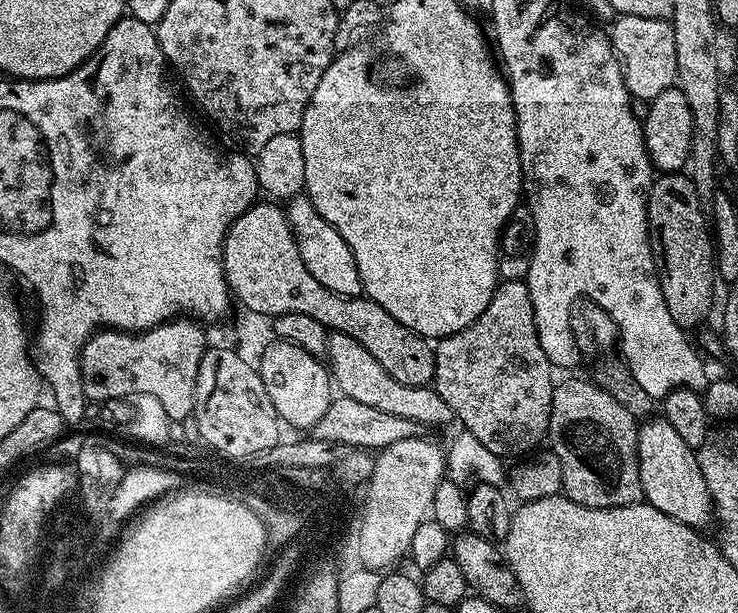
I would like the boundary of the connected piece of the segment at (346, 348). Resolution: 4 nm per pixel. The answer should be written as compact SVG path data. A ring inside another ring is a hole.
M332 332L328 338L328 369L337 391L356 402L374 406L376 410L386 414L395 414L402 418L410 418L425 426L436 424L442 426L453 421L453 414L446 402L442 401L435 387L406 386L397 379L390 378L379 365L378 360L360 342L341 332Z

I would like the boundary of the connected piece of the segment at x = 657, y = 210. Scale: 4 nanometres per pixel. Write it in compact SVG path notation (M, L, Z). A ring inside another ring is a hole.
M683 171L665 172L657 175L648 191L648 237L656 259L656 273L662 286L662 298L666 298L666 310L677 326L693 330L708 316L712 308L712 287L718 284L714 241L710 231L710 220L706 208L700 204L694 182Z

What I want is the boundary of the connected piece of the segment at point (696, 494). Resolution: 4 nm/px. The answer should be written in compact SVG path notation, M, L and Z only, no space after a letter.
M648 418L639 425L638 474L642 478L644 500L662 514L697 530L704 530L714 520L714 505L706 480L702 478L696 452L686 446L674 426L663 418Z

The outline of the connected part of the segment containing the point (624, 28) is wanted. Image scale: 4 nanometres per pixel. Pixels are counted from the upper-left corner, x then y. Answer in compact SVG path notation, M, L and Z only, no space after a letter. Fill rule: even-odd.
M617 15L612 26L612 48L620 60L628 95L637 101L650 102L658 98L662 90L673 87L676 78L676 51L671 23L667 19Z

